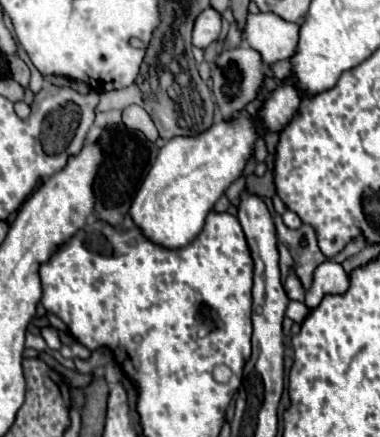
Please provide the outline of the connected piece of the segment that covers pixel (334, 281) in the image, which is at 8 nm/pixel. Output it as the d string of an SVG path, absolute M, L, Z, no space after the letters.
M327 260L319 264L313 272L313 284L305 294L305 306L313 308L321 302L325 294L343 294L349 288L349 276L341 264Z

